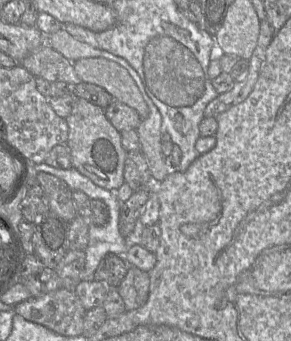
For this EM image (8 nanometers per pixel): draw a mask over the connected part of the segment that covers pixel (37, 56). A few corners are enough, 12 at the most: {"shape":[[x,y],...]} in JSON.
{"shape":[[43,43],[19,64],[35,78],[82,82],[73,62]]}

